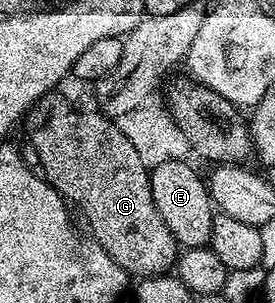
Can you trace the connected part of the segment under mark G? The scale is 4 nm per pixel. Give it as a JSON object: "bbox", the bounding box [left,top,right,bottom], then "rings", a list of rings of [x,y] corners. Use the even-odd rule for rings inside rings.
{"bbox":[31,96,178,280],"rings":[[[44,96],[37,108],[47,112],[31,136],[44,178],[53,183],[68,203],[78,206],[85,216],[92,238],[130,277],[137,276],[142,280],[168,273],[178,259],[178,242],[153,203],[149,169],[143,164],[132,142],[117,128],[114,119],[105,117],[99,111],[88,115],[75,114],[69,112],[57,98]]]}

